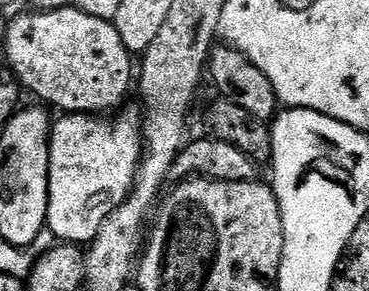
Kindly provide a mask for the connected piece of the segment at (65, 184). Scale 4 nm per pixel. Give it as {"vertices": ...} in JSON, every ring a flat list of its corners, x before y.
{"vertices":[[67,113,62,116,62,119,53,123,50,132,50,191,48,192,48,212,46,213,46,224,49,233,54,233,58,240,61,240,66,244,90,244,97,232,100,231,101,226,98,222,104,224,104,220,109,216,106,210,112,213,130,194,130,190,133,189,135,184,135,178,138,174,139,162,143,156,143,131,140,129,139,123,136,121,129,122,128,119,122,118,119,122,105,122,105,117,91,116,89,114,71,114]]}

